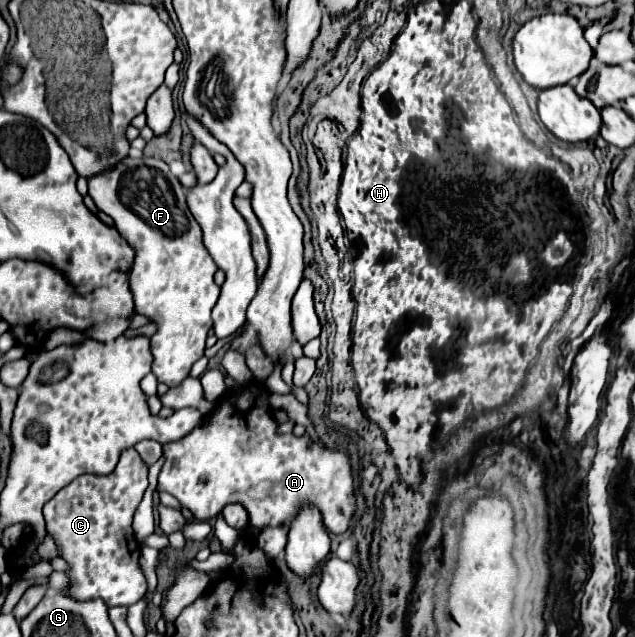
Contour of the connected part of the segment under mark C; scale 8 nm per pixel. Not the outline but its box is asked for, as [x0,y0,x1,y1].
[43,448,147,606]

